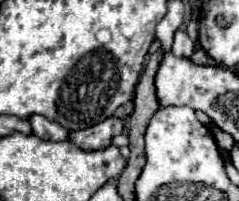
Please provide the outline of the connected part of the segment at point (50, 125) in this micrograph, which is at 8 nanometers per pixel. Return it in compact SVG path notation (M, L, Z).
M32 114L30 118L30 126L32 126L32 132L42 138L42 140L54 140L54 142L62 142L68 138L68 132L58 126L58 122L52 122L40 114Z

